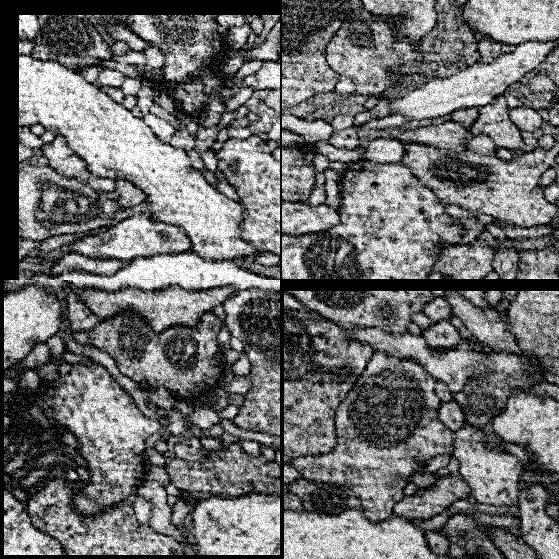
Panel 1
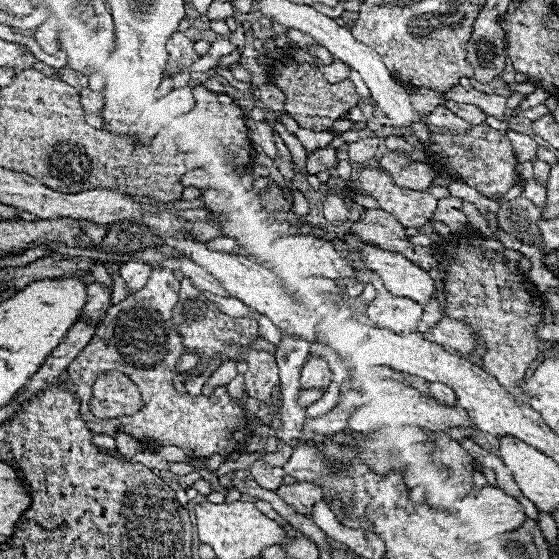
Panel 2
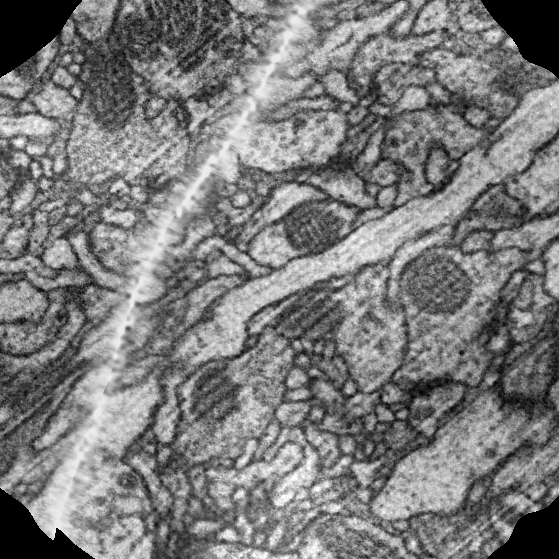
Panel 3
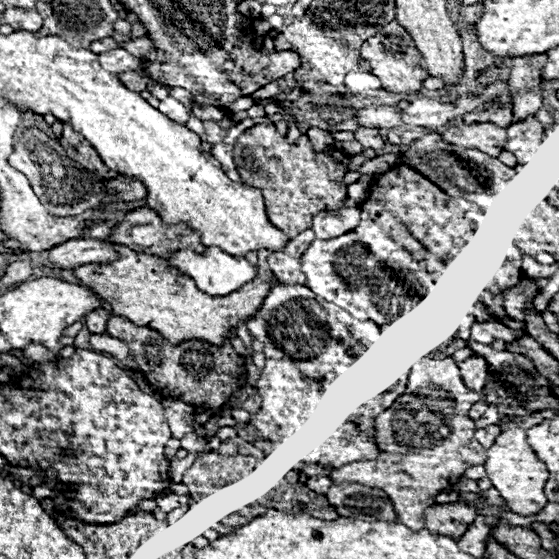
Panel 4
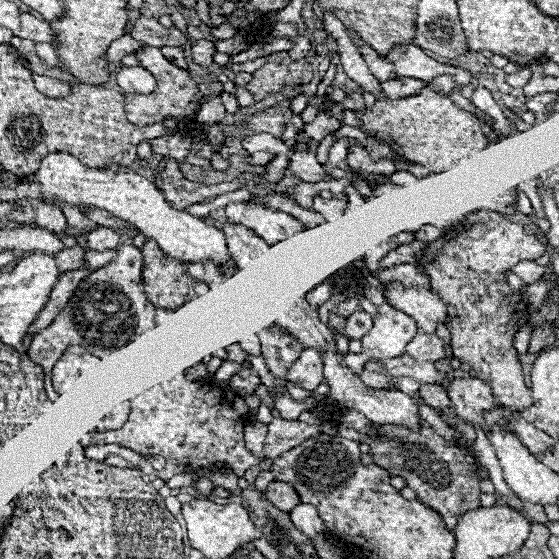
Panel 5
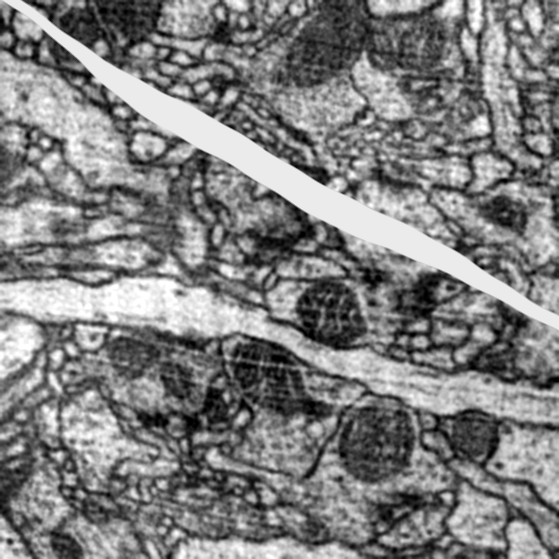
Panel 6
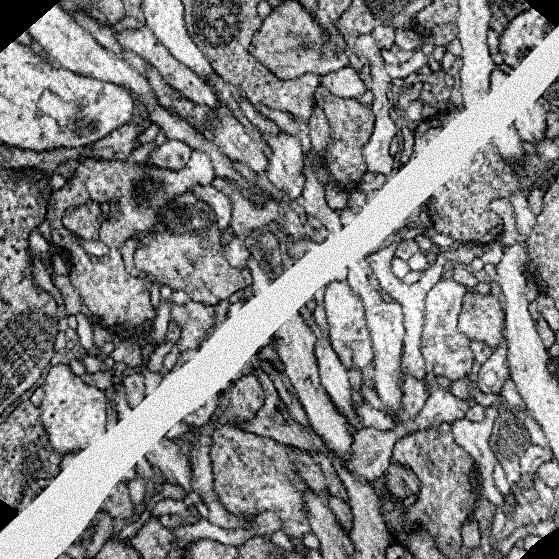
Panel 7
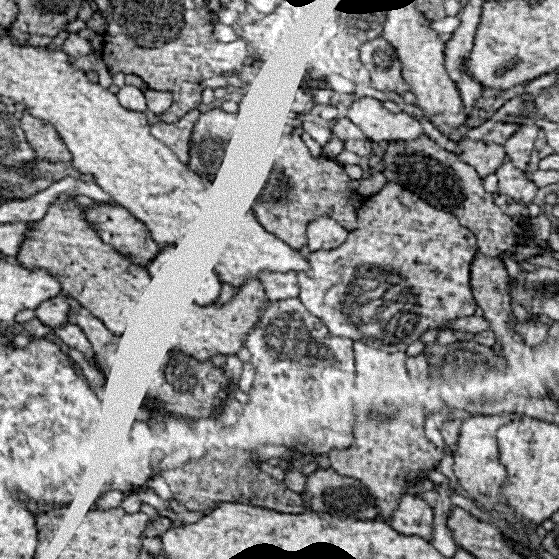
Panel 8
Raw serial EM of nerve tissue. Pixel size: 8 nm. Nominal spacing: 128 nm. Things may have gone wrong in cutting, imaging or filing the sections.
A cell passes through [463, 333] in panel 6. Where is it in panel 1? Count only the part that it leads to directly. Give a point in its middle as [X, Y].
[489, 328]

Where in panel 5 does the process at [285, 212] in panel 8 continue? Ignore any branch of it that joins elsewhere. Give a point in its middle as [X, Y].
[179, 97]

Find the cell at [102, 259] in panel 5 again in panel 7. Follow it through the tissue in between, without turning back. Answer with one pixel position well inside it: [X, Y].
[142, 153]

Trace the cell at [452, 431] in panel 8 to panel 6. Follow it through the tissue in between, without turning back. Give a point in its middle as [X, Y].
[438, 443]

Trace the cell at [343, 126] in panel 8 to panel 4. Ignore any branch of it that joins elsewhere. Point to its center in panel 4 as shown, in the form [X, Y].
[371, 119]

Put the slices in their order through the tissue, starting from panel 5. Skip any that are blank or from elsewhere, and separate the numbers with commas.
5, 2, 7, 3, 6, 1, 4, 8

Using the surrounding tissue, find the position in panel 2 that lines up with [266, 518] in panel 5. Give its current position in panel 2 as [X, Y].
[278, 518]

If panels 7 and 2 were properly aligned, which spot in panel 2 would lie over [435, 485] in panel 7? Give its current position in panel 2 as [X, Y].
[495, 311]

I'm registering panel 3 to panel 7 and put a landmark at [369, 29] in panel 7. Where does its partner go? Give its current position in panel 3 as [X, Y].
[4, 231]

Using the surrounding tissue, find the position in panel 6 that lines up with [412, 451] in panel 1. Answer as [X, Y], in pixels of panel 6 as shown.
[399, 485]

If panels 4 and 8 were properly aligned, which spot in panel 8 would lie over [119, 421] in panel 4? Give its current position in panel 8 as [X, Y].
[71, 408]

